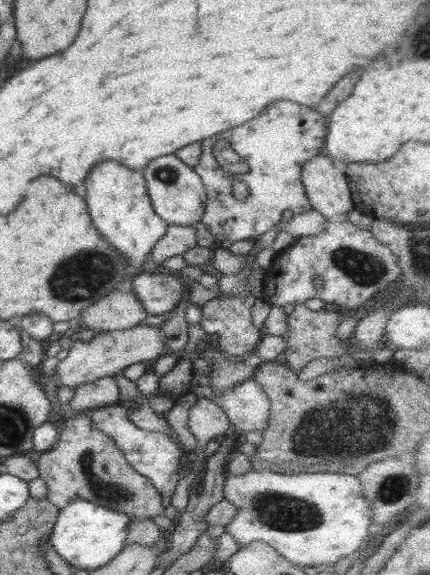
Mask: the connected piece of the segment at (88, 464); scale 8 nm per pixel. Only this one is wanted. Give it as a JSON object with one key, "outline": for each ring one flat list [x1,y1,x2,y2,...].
{"outline":[[87,412,78,415,66,413,60,419,60,435,57,435,56,443,52,449,41,452,40,459,35,463,40,479,46,481,48,489,46,499,48,501,62,509,69,503,82,499,116,510,118,513,127,513,137,519,148,518,150,520,155,515,163,515,166,503,162,499,161,493,158,493,150,479,136,473,130,467,126,459,122,457,116,442,91,424,91,417]]}

